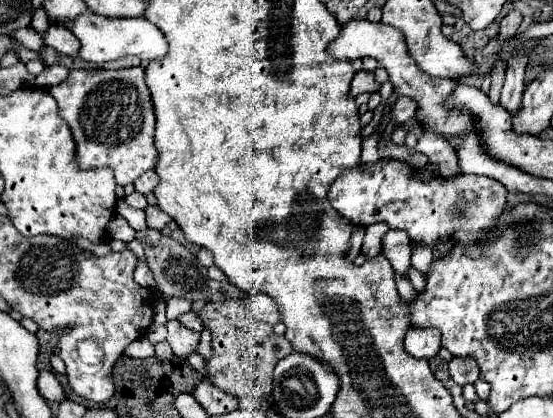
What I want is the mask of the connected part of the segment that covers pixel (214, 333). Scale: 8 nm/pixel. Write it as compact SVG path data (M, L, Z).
M237 299L207 303L197 313L197 317L211 331L213 355L205 359L211 383L233 397L253 397L253 399L267 397L271 393L273 367L277 365L277 361L281 361L293 351L291 343L285 337L275 335L269 323L251 319L243 303Z

